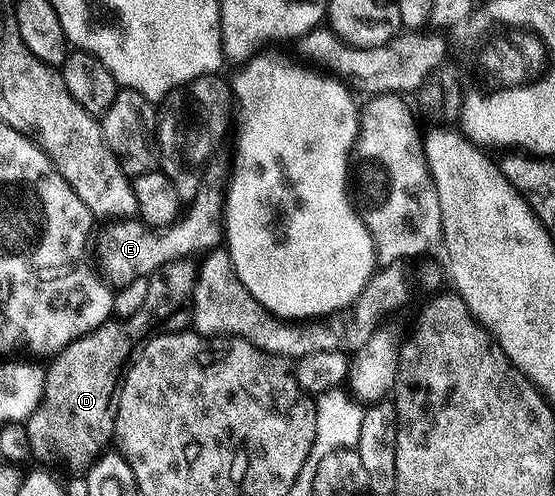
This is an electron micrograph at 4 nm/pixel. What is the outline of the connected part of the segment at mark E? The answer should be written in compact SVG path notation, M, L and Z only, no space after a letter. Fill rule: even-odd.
M219 158L212 159L207 169L203 171L201 182L197 186L197 194L195 199L190 201L188 210L185 214L180 215L175 223L170 224L168 228L160 228L158 230L146 225L138 218L119 218L111 224L103 233L97 236L97 267L105 277L108 284L116 289L125 287L129 282L133 282L137 278L146 276L150 278L161 266L173 262L174 260L182 260L184 258L194 257L194 252L198 254L206 253L208 250L214 250L220 247L223 240L223 203L227 197L227 181L229 179L229 168L225 163L222 164Z

